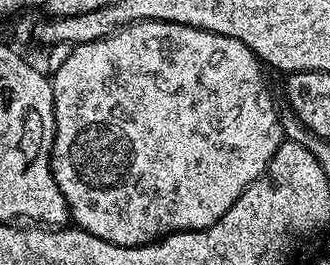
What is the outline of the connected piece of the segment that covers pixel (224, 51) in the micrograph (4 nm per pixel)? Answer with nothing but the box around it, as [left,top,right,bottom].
[50,22,284,246]

